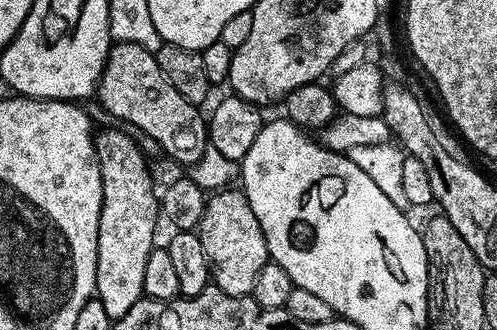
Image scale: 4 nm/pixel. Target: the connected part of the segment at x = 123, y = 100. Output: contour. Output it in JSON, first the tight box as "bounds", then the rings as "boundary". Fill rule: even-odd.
{"bounds":[95,43,210,164],"boundary":[[[113,43],[95,95],[100,96],[101,106],[114,119],[121,120],[116,122],[129,124],[124,125],[129,129],[137,128],[138,131],[145,132],[170,159],[177,160],[180,164],[196,164],[210,146],[205,117],[200,117],[201,109],[186,102],[186,98],[182,98],[182,94],[178,94],[178,90],[170,86],[166,74],[162,74],[158,66],[156,53],[140,44]]]}

